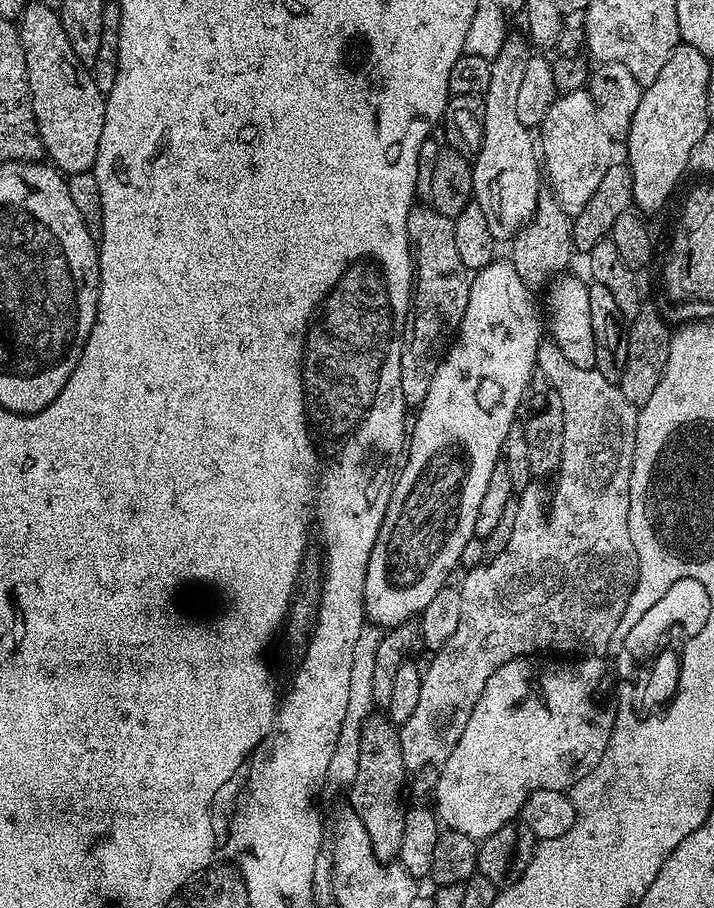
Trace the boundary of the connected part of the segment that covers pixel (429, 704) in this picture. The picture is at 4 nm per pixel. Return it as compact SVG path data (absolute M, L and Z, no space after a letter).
M555 342L541 343L540 347L536 349L536 368L538 369L539 375L543 377L548 385L550 385L550 387L554 390L558 390L558 398L562 398L562 458L560 459L559 468L557 468L554 473L556 489L553 490L552 497L550 497L548 500L547 494L544 493L538 485L536 485L539 483L529 483L528 487L519 493L518 514L517 518L515 519L514 530L511 531L510 540L508 543L506 543L505 548L496 555L493 555L487 562L479 564L477 568L467 569L467 571L463 573L464 581L459 581L458 584L460 589L460 597L462 598L462 614L458 621L458 627L454 629L454 635L450 637L450 642L446 642L446 646L439 648L438 651L436 651L436 653L431 657L432 661L429 662L428 668L426 664L426 667L423 669L422 691L420 697L418 697L418 706L415 708L414 714L410 714L410 718L406 718L406 722L402 725L399 725L398 728L400 733L400 745L402 746L402 762L404 763L405 769L412 774L420 772L420 770L423 768L431 768L433 766L443 765L444 759L452 753L454 746L458 746L458 738L462 738L462 730L466 730L466 722L470 722L470 714L474 714L474 706L478 706L478 698L482 698L482 690L486 690L486 682L490 678L490 674L494 674L494 670L498 670L498 666L506 666L506 662L510 662L511 660L532 658L537 654L560 654L556 652L572 652L568 654L571 654L576 658L583 658L585 656L600 656L601 654L604 654L604 651L606 651L608 647L611 649L614 641L616 640L618 622L622 622L622 614L626 614L626 606L630 602L630 594L636 585L636 579L638 578L638 554L634 550L634 542L630 542L630 522L628 519L630 518L630 478L632 477L632 467L634 466L634 446L636 445L636 417L638 415L637 405L626 402L626 398L622 394L620 385L611 384L611 382L609 382L600 372L596 371L595 368L574 366L574 362L570 362L570 358L566 358L566 354L562 354L562 350L555 344Z

